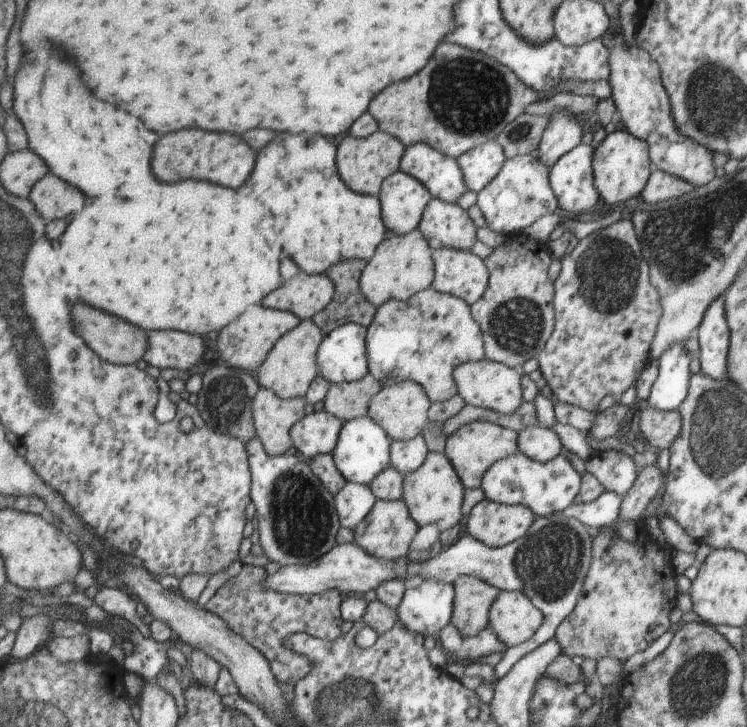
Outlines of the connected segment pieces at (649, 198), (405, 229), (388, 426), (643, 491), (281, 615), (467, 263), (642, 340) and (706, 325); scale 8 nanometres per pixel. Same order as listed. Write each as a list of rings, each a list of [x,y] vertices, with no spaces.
[[[654,170],[648,176],[648,182],[645,183],[645,188],[641,191],[639,198],[651,205],[655,204],[655,202],[679,198],[679,196],[693,190],[693,187],[691,183],[681,180],[680,177],[674,177],[662,170]]]
[[[397,170],[393,176],[389,175],[389,180],[385,180],[385,188],[380,189],[377,198],[380,201],[382,220],[389,232],[393,232],[394,235],[404,235],[415,229],[425,205],[431,198],[431,193],[425,185],[408,173]]]
[[[412,380],[401,381],[391,386],[381,386],[379,392],[371,397],[368,404],[367,416],[376,422],[389,438],[395,441],[412,439],[419,435],[425,422],[427,422],[428,408],[431,401],[427,400],[428,395],[421,388],[420,384]]]
[[[647,464],[645,467],[639,468],[637,479],[631,488],[621,496],[618,517],[623,520],[639,521],[645,506],[650,500],[653,500],[653,496],[657,494],[657,490],[663,482],[664,477],[656,465]]]
[[[243,564],[240,573],[221,585],[205,607],[222,618],[234,633],[245,637],[265,657],[277,682],[295,684],[299,678],[304,678],[309,668],[293,668],[293,662],[275,662],[275,652],[281,650],[283,640],[295,633],[305,633],[318,639],[336,639],[341,635],[338,590],[331,589],[316,595],[280,593],[259,585],[261,573],[259,567]]]
[[[441,247],[433,255],[435,278],[433,288],[440,293],[451,293],[470,306],[488,283],[488,270],[476,254]]]
[[[609,219],[603,228],[573,241],[560,258],[560,270],[553,288],[556,288],[553,299],[556,326],[551,334],[553,340],[545,343],[545,350],[536,358],[539,372],[558,401],[583,410],[595,410],[603,396],[619,398],[639,378],[649,361],[649,347],[663,312],[660,293],[647,279],[647,264],[631,221]]]
[[[719,295],[707,308],[707,312],[695,331],[699,340],[698,360],[700,371],[713,379],[726,378],[725,344],[730,340],[730,332],[725,326],[724,298]]]

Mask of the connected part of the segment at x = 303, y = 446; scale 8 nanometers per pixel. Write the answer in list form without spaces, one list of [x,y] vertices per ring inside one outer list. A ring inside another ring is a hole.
[[[312,411],[290,428],[292,448],[305,459],[333,452],[343,424],[325,411]]]

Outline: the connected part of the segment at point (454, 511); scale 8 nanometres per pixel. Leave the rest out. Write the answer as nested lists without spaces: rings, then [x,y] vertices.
[[[428,452],[423,463],[415,471],[403,476],[403,494],[401,499],[408,507],[408,512],[418,525],[435,523],[439,532],[451,528],[461,518],[461,500],[463,500],[463,486],[460,478],[455,476],[455,467],[451,461],[439,452]]]

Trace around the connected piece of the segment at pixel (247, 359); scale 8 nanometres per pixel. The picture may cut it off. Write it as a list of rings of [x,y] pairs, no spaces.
[[[263,306],[249,308],[249,312],[243,312],[237,320],[233,320],[229,328],[221,330],[221,334],[218,334],[216,339],[216,346],[221,358],[229,365],[254,373],[255,369],[267,358],[276,340],[291,331],[299,322],[301,320],[287,310],[269,310]]]

